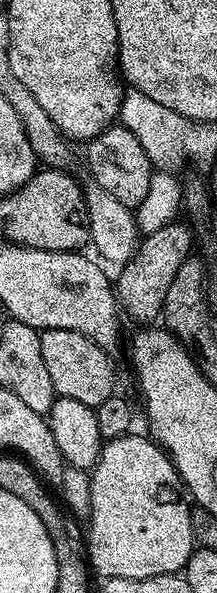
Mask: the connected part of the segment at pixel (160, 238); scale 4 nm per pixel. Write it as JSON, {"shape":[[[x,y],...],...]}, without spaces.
{"shape":[[[183,219],[172,221],[167,227],[159,227],[159,231],[150,233],[140,238],[137,250],[133,252],[133,258],[126,265],[120,266],[118,277],[115,277],[115,292],[120,312],[126,318],[130,317],[137,323],[153,323],[162,316],[161,308],[167,299],[167,287],[175,280],[175,275],[184,261],[190,260],[195,249],[194,233],[190,224]]]}

